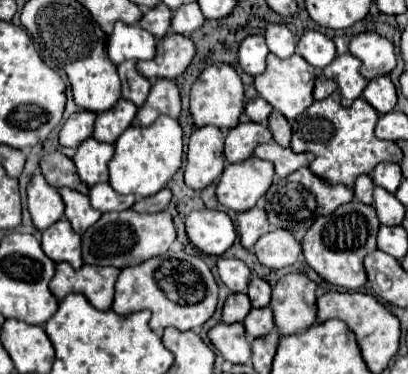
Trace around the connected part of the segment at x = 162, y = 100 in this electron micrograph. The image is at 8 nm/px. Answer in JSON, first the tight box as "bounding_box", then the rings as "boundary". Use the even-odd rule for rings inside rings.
{"bounding_box":[132,79,180,127],"boundary":[[[156,79],[146,103],[138,109],[132,125],[146,127],[160,115],[168,115],[172,119],[180,115],[180,91],[170,79]]]}

